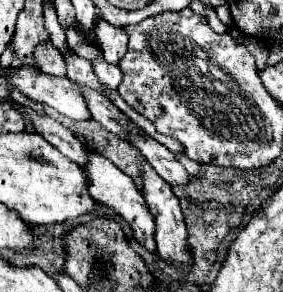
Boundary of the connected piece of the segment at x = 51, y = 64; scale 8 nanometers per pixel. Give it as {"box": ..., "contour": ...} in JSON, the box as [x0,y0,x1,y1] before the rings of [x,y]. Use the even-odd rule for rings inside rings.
{"box":[36,44,66,76],"contour":[[[44,44],[44,48],[36,50],[36,64],[40,64],[40,70],[50,76],[66,76],[64,56],[52,44]]]}

